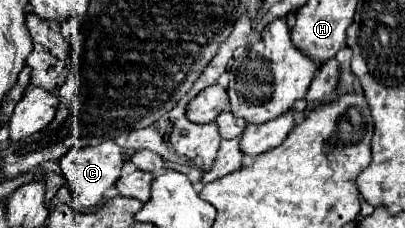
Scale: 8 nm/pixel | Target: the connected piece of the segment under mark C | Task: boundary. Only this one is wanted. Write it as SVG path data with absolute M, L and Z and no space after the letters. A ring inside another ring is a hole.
M106 140L104 144L100 144L96 148L70 150L60 158L58 164L60 164L64 176L68 178L68 188L72 192L74 200L84 208L92 208L92 206L98 206L102 202L104 192L110 186L114 186L114 182L120 178L124 156L122 156L122 148L114 140Z

